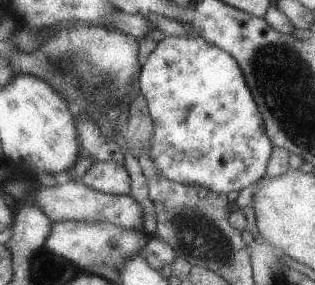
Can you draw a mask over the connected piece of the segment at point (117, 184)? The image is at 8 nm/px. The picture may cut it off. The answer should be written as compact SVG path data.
M95 162L81 181L87 187L116 196L130 195L131 177L124 163Z

